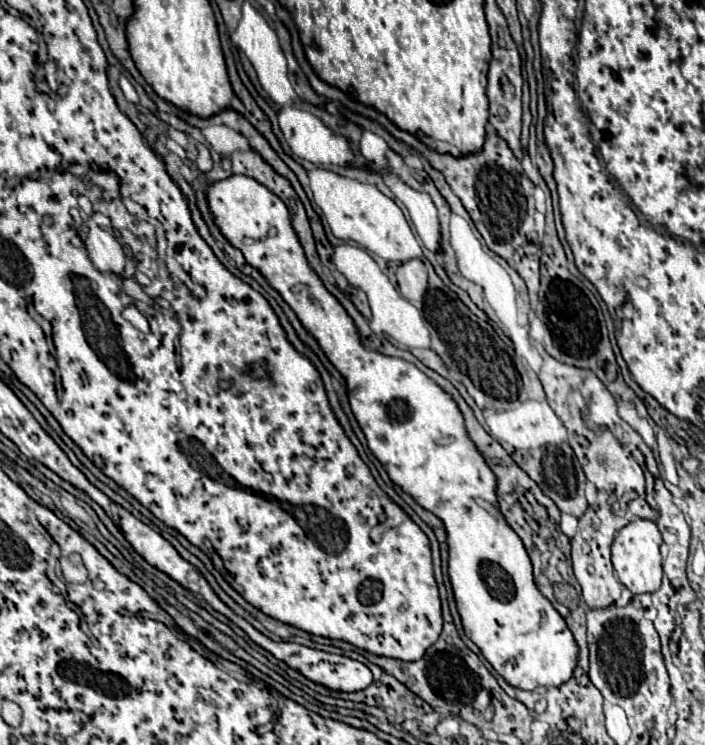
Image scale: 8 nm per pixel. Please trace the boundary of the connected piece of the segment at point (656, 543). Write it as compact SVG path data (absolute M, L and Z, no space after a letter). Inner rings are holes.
M633 518L625 528L621 528L615 536L615 542L611 546L611 562L615 566L615 572L633 594L643 594L643 592L655 592L661 584L661 532L655 522L645 520L645 518Z

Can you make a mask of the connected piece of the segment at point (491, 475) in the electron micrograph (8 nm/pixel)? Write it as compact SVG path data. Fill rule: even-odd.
M231 176L209 186L209 208L221 234L235 248L239 248L247 264L257 268L267 278L267 282L283 296L283 300L295 310L303 326L317 338L331 364L343 374L349 388L349 402L367 438L367 446L383 464L389 478L397 486L401 486L403 492L413 496L417 504L443 520L449 542L449 578L465 634L483 652L495 672L501 674L513 688L535 690L565 684L577 668L579 646L561 614L537 590L533 582L533 566L529 554L499 510L497 476L469 438L463 412L459 410L453 396L437 386L415 364L403 358L379 354L361 344L361 336L353 318L313 272L303 246L291 226L287 206L269 188L263 188L263 184L251 180L249 176Z

